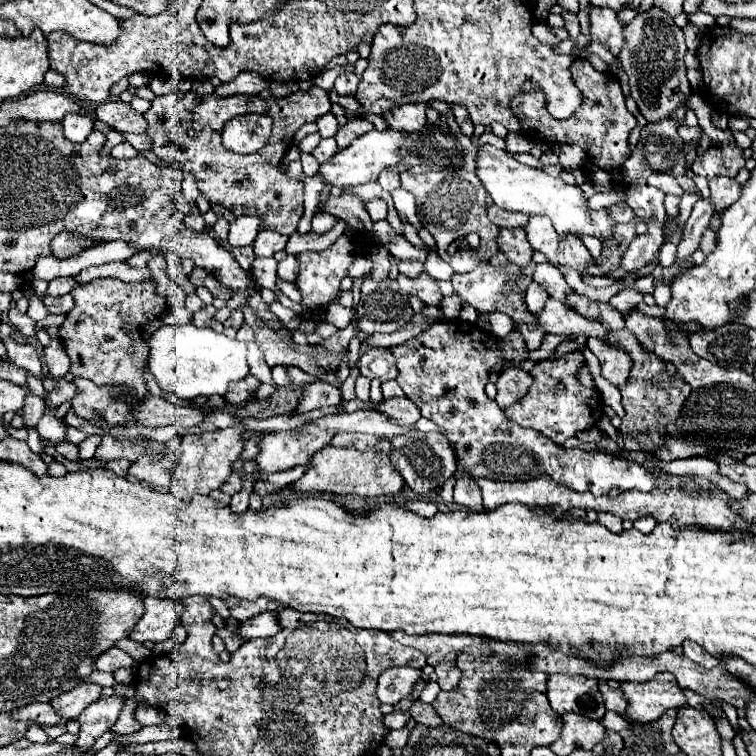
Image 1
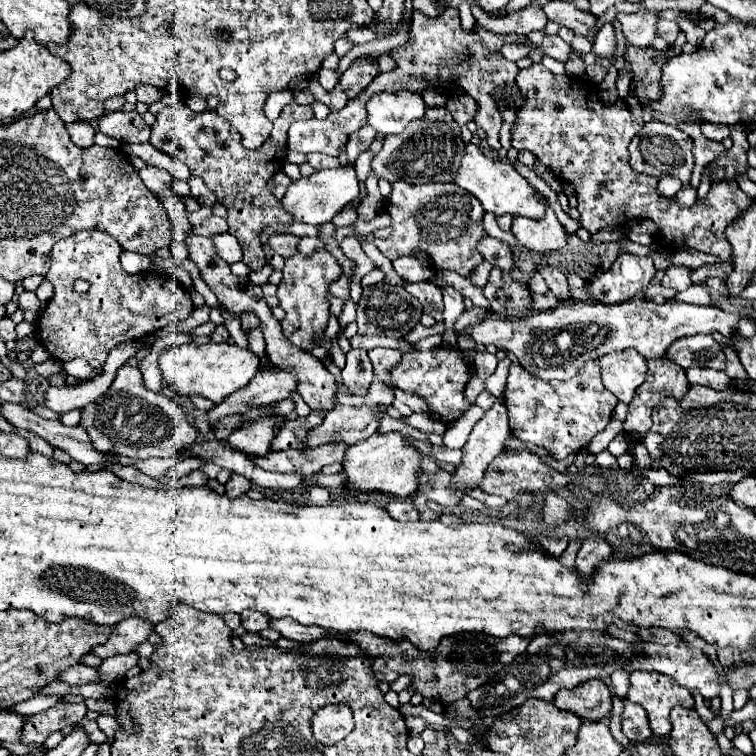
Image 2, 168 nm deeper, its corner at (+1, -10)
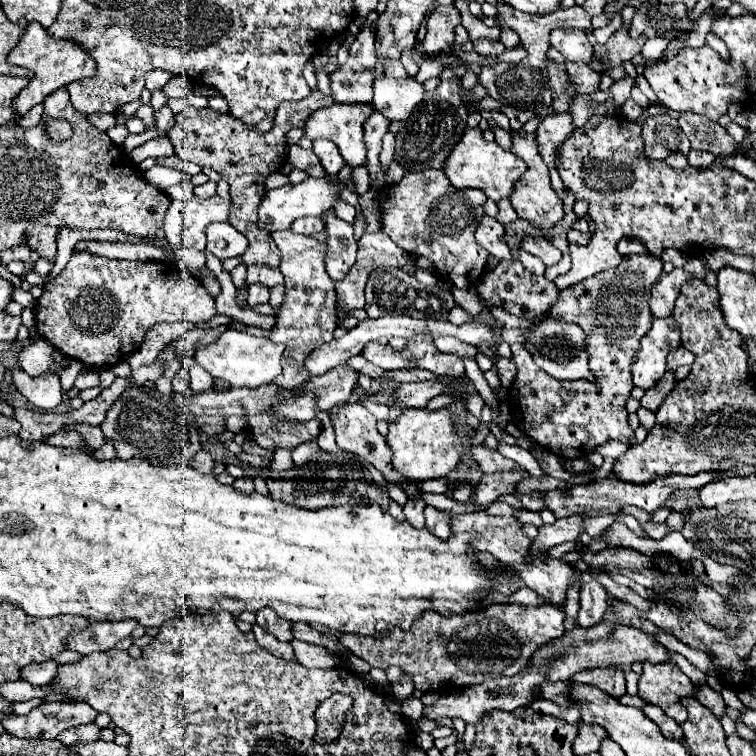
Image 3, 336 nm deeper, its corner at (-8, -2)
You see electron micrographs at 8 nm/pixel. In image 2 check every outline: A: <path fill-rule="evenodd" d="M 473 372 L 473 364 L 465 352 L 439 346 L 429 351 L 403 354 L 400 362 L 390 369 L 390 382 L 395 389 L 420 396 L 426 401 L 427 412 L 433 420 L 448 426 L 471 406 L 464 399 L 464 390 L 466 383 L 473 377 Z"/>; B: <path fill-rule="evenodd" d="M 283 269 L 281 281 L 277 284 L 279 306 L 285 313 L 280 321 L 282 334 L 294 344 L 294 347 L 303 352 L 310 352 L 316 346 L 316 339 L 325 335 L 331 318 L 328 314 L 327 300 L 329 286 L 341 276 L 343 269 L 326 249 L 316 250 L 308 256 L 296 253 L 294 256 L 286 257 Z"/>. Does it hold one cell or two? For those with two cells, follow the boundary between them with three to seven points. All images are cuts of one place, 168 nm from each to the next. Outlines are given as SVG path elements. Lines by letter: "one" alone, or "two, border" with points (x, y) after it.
A: one
B: one

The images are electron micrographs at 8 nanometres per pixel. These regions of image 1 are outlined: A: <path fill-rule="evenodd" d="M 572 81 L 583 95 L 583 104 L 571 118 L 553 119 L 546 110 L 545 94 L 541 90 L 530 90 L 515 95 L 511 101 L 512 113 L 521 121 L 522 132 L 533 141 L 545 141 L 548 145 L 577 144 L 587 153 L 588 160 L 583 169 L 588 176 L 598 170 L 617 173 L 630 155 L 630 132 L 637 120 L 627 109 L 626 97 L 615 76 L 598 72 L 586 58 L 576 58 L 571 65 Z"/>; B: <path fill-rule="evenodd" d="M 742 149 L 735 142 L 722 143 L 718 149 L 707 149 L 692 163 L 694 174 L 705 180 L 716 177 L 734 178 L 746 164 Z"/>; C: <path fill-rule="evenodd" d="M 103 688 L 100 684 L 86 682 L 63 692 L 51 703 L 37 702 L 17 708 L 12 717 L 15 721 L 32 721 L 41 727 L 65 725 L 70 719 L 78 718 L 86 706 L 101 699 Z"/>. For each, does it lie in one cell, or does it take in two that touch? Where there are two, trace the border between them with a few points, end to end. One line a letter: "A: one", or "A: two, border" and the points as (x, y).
A: one
B: one
C: two, border (49, 705), (60, 715), (69, 719)

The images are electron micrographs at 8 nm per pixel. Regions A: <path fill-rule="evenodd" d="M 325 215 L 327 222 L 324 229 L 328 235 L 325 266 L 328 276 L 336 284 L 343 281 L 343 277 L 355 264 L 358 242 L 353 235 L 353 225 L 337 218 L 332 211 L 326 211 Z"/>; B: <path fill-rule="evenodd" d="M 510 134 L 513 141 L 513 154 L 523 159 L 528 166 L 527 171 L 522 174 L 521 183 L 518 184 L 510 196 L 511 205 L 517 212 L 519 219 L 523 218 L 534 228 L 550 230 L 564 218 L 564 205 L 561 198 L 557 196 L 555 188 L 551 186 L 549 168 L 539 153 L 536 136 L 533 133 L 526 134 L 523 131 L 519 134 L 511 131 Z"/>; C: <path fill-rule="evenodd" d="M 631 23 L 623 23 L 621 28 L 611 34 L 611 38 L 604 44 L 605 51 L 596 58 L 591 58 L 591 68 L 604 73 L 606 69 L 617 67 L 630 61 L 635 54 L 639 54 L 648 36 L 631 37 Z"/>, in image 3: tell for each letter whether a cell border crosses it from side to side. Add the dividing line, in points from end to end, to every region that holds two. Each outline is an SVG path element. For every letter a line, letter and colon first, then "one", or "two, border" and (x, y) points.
A: one
B: one
C: one

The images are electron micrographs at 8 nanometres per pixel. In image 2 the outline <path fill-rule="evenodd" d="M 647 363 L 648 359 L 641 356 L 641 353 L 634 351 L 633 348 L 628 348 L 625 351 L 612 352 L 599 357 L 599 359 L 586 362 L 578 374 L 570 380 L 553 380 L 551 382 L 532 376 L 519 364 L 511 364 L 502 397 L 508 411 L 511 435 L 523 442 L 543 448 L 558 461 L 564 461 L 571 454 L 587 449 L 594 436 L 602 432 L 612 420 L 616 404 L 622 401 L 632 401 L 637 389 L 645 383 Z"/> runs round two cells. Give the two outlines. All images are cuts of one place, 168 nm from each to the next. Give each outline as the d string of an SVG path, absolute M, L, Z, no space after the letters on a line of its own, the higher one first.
M628 348L599 357L602 382L619 402L633 400L637 389L645 383L648 359Z
M599 359L583 364L570 380L551 382L532 376L519 364L511 364L502 399L508 411L511 435L543 448L558 461L587 449L594 436L612 420L619 403L602 382Z

